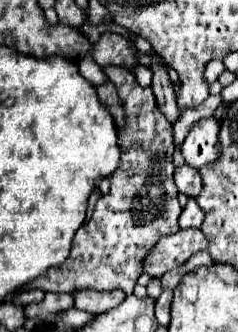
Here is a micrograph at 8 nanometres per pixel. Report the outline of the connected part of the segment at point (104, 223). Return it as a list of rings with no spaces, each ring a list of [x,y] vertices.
[[[105,67],[103,71],[109,81],[115,83],[127,113],[127,127],[119,131],[121,167],[111,177],[109,195],[95,203],[91,219],[75,233],[67,261],[47,269],[43,277],[39,275],[35,281],[19,287],[17,293],[43,287],[67,287],[43,289],[53,293],[73,293],[81,287],[97,291],[121,289],[123,293],[133,293],[135,281],[143,273],[145,257],[163,235],[179,229],[177,219],[181,205],[173,183],[173,127],[157,109],[151,87],[143,89],[135,75],[123,67]]]

